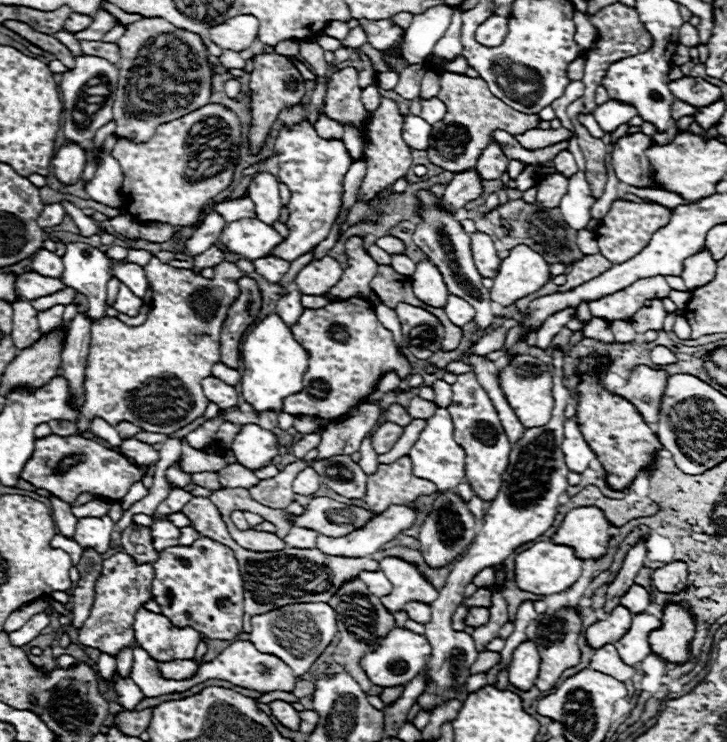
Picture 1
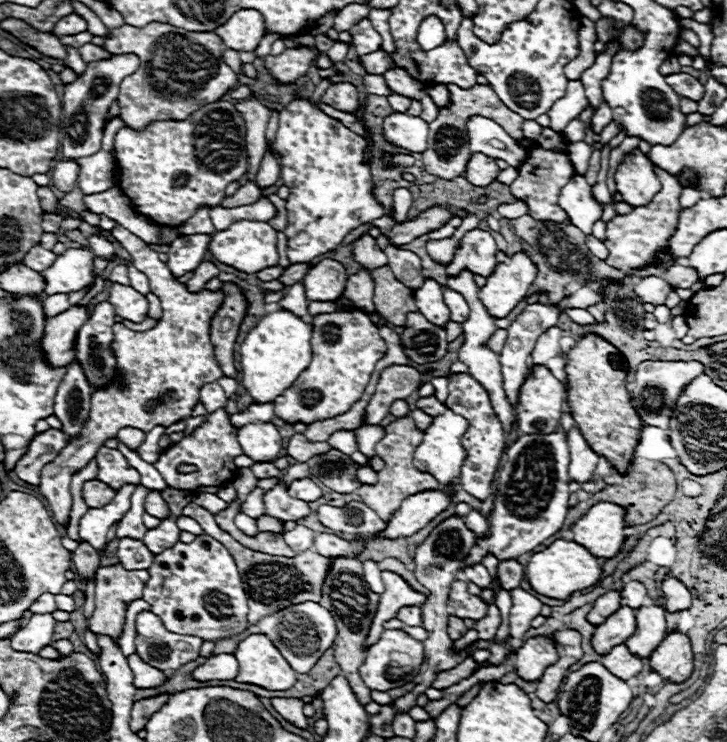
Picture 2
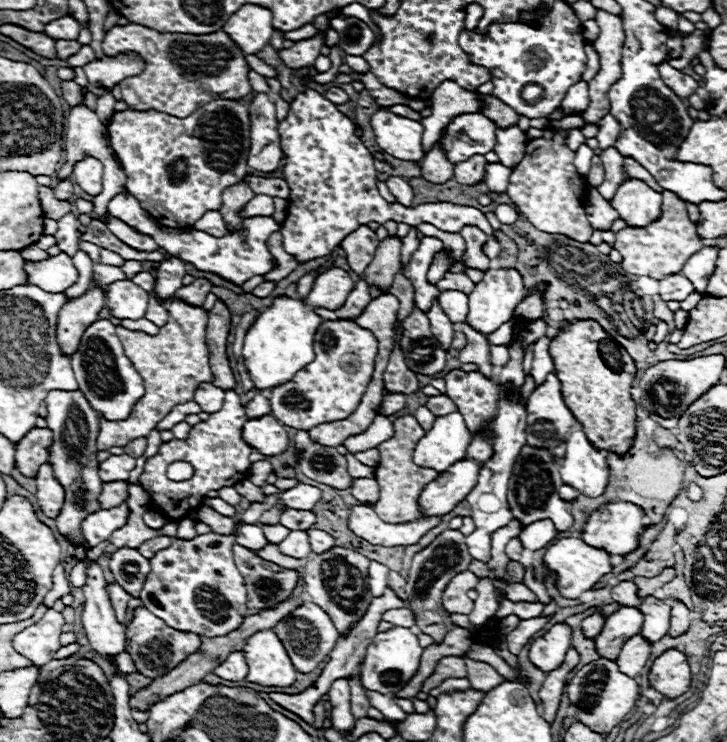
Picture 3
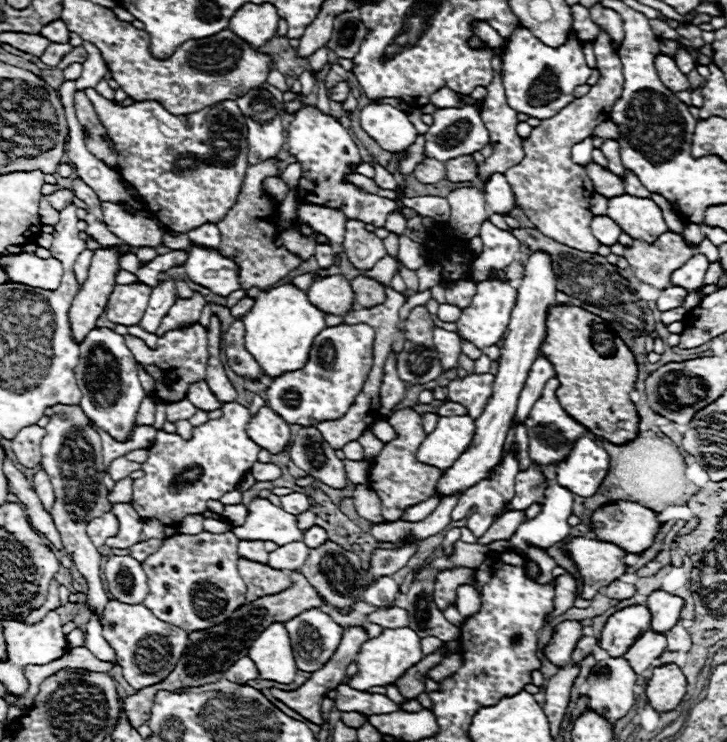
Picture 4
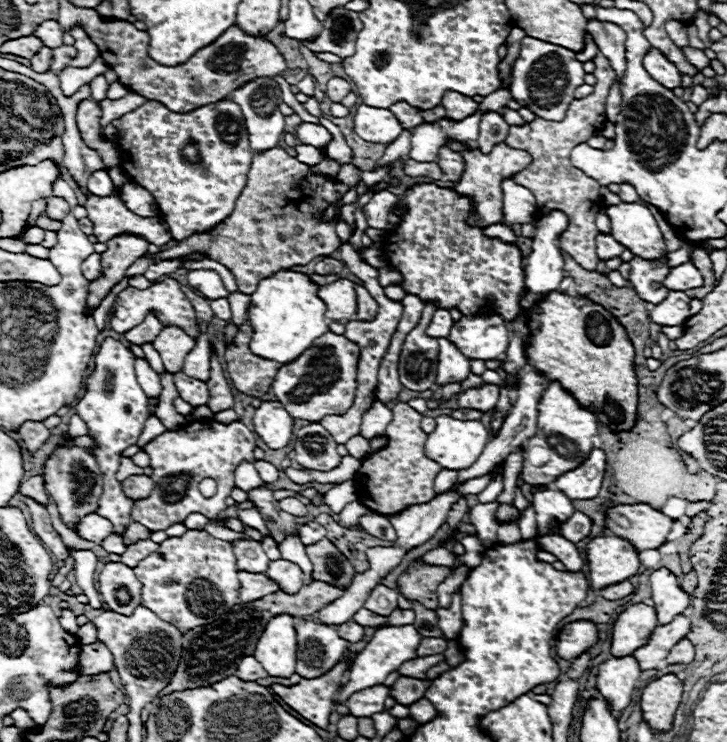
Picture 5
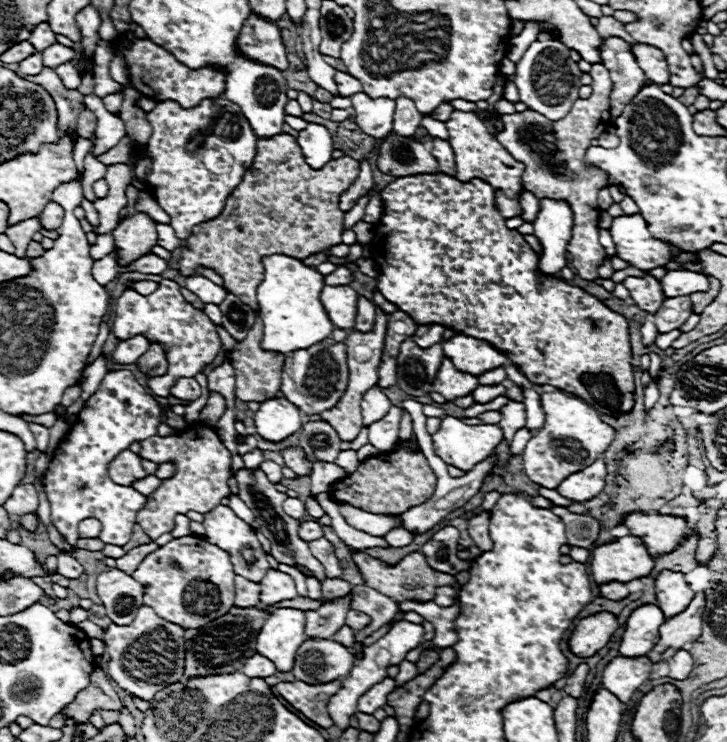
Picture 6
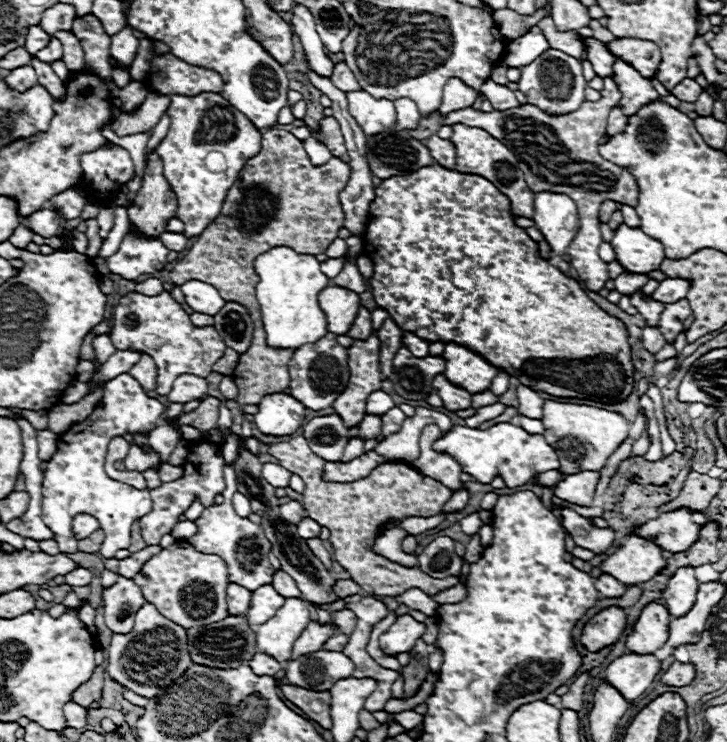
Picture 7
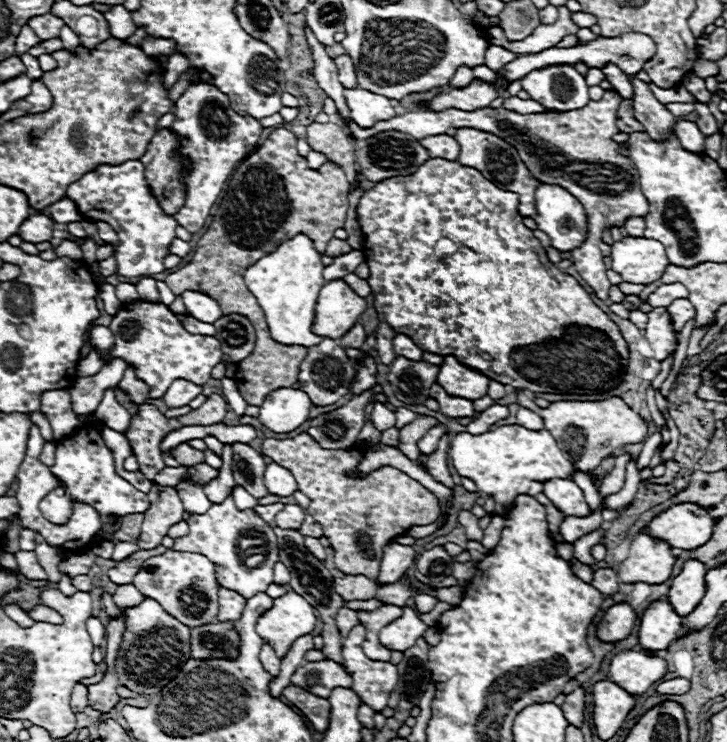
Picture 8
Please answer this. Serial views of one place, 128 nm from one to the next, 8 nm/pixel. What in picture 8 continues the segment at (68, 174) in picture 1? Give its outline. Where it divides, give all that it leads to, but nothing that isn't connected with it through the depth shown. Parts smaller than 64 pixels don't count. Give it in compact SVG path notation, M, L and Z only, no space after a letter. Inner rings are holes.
M32 214L28 220L24 220L24 224L18 230L18 236L24 242L48 242L52 238L52 230L54 230L54 222L44 216L44 214Z

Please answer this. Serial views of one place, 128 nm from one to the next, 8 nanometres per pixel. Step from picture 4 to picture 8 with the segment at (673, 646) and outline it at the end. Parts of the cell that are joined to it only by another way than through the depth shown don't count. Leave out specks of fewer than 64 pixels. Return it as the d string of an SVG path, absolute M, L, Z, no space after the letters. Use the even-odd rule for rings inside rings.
M674 678L674 680L666 680L658 686L658 694L684 694L690 690L690 680L686 678Z

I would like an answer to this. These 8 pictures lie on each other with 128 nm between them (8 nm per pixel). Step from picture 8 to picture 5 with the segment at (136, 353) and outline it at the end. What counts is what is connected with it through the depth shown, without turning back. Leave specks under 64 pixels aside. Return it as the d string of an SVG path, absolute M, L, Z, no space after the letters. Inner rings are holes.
M166 278L162 282L152 284L146 290L138 290L138 288L126 288L124 292L118 294L118 300L112 306L112 314L110 314L110 326L114 332L124 334L130 328L142 324L142 320L148 316L148 312L154 312L154 316L162 322L162 326L168 326L174 322L174 326L182 328L186 334L198 338L200 336L200 324L196 318L196 310L190 304L190 300L186 298L186 294L180 290L180 284L172 278ZM136 358L135 360L135 374L142 390L146 392L146 396L156 398L162 392L162 384L160 376L156 373L143 358Z

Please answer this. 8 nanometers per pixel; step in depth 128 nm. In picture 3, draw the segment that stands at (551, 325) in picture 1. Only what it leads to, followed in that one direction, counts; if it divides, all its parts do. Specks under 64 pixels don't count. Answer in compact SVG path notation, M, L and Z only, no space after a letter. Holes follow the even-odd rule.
M540 338L538 342L534 342L534 358L532 358L532 370L530 370L530 376L534 378L534 384L536 388L546 380L546 376L550 372L554 372L554 362L552 362L552 356L548 352L548 346L550 346L550 338Z

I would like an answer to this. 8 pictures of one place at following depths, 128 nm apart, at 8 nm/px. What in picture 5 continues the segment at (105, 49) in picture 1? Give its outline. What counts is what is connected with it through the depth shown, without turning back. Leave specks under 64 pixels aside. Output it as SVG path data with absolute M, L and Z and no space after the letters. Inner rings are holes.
M58 46L52 50L52 60L50 60L50 70L52 72L60 72L62 68L68 66L68 62L76 56L76 48L74 46Z

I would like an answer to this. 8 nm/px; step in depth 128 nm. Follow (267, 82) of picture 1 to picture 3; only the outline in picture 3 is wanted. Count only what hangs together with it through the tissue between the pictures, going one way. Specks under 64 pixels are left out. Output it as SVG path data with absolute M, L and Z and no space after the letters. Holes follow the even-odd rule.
M320 30L316 36L298 40L292 48L282 50L280 58L288 68L310 68L314 60L320 56L320 48L324 46L324 30Z

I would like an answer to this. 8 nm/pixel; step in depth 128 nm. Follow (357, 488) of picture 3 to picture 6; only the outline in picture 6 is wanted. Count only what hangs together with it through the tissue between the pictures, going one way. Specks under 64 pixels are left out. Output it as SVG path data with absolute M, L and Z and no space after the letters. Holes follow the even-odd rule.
M394 528L384 538L386 538L386 542L390 542L390 546L402 548L402 546L408 546L414 540L414 534L408 532L408 530L404 530L404 528L398 528L398 530Z

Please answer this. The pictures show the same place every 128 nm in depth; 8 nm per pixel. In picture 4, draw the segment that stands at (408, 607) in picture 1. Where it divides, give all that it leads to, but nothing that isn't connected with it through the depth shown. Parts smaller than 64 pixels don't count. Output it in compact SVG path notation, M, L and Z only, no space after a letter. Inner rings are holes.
M388 608L388 610L376 610L366 616L368 622L378 624L382 628L402 628L408 626L408 612L404 608Z

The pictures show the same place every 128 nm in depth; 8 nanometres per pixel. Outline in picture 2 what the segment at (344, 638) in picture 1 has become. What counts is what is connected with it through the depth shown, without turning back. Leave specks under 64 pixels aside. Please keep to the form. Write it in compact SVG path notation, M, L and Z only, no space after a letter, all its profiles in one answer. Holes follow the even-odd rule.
M348 556L332 558L330 570L328 570L324 584L322 584L320 604L324 608L328 608L330 614L334 616L334 620L336 620L338 638L334 642L334 656L336 656L336 662L342 670L342 676L346 676L352 692L356 694L356 698L362 706L366 706L370 702L370 688L366 688L366 684L362 684L362 676L360 676L358 668L360 668L360 664L364 662L364 656L366 656L366 650L362 650L362 644L366 640L370 620L374 618L378 598L380 596L368 588L366 580L364 580L362 562L358 558L348 558Z

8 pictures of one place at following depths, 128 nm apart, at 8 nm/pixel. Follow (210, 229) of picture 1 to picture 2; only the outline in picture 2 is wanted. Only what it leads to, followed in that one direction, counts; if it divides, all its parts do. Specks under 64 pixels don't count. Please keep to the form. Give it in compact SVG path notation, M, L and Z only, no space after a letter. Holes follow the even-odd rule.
M192 234L192 236L180 236L170 244L168 250L168 262L166 266L170 268L174 278L184 276L186 272L198 268L206 254L206 246L210 242L210 236L206 234Z

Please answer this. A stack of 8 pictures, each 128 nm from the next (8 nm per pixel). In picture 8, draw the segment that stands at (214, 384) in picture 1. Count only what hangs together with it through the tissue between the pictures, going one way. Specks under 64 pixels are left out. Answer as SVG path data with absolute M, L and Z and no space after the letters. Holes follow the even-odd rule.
M176 380L164 394L164 402L168 408L180 408L186 406L190 400L194 400L198 394L202 394L202 386L190 384L188 380Z

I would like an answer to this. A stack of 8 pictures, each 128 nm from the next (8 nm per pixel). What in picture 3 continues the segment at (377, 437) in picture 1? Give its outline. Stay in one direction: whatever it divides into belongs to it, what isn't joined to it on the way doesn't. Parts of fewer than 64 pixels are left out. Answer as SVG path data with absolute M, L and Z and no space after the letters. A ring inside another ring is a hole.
M402 416L402 418L394 420L394 436L376 446L380 450L380 462L376 466L376 476L374 478L380 486L380 500L374 508L374 512L378 512L378 516L382 520L390 522L390 524L418 520L422 516L420 510L418 510L420 492L424 490L426 484L430 484L438 476L438 472L434 472L432 468L422 468L422 466L416 466L412 462L414 446L418 444L418 440L424 434L426 432L420 428L420 424L416 422L414 416Z

